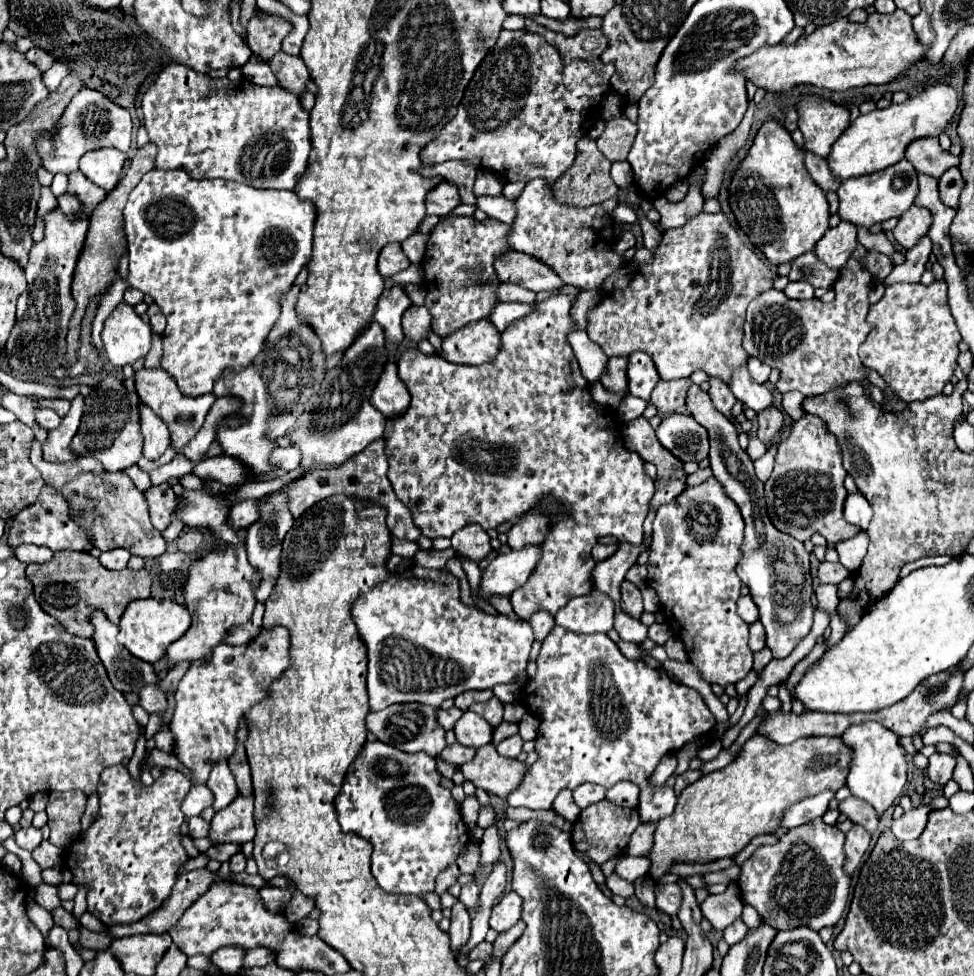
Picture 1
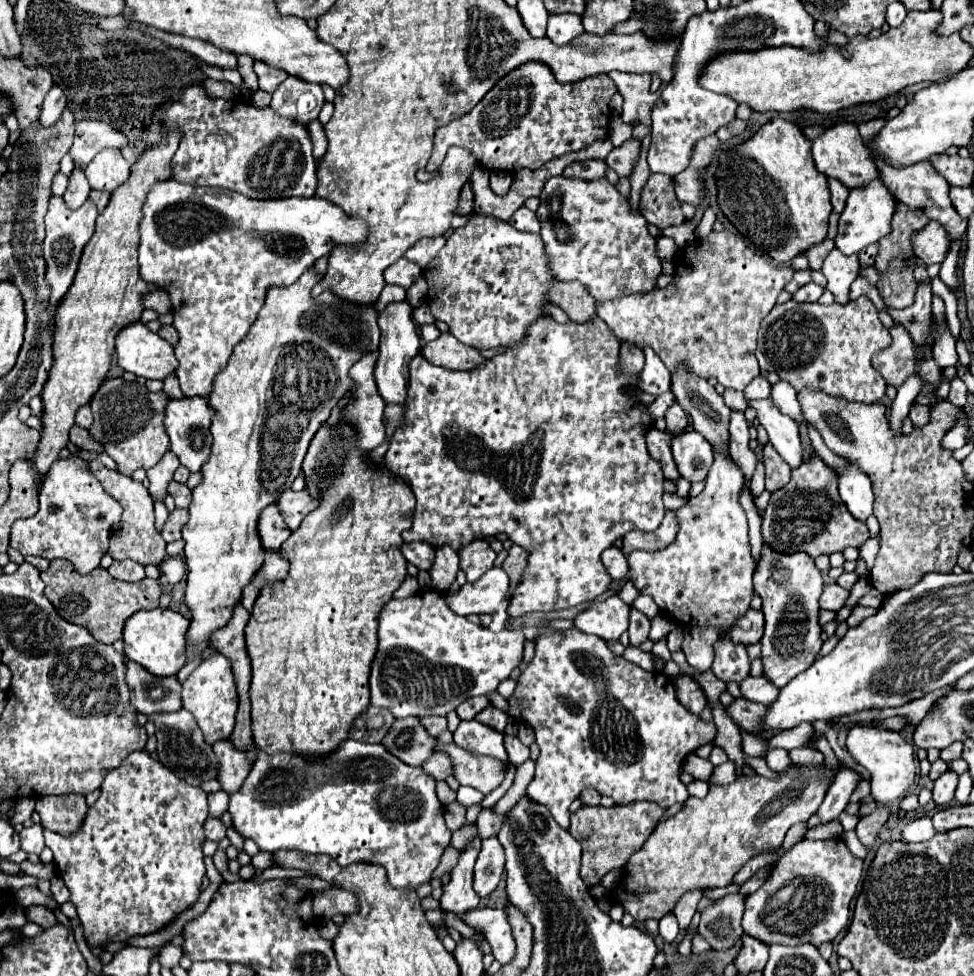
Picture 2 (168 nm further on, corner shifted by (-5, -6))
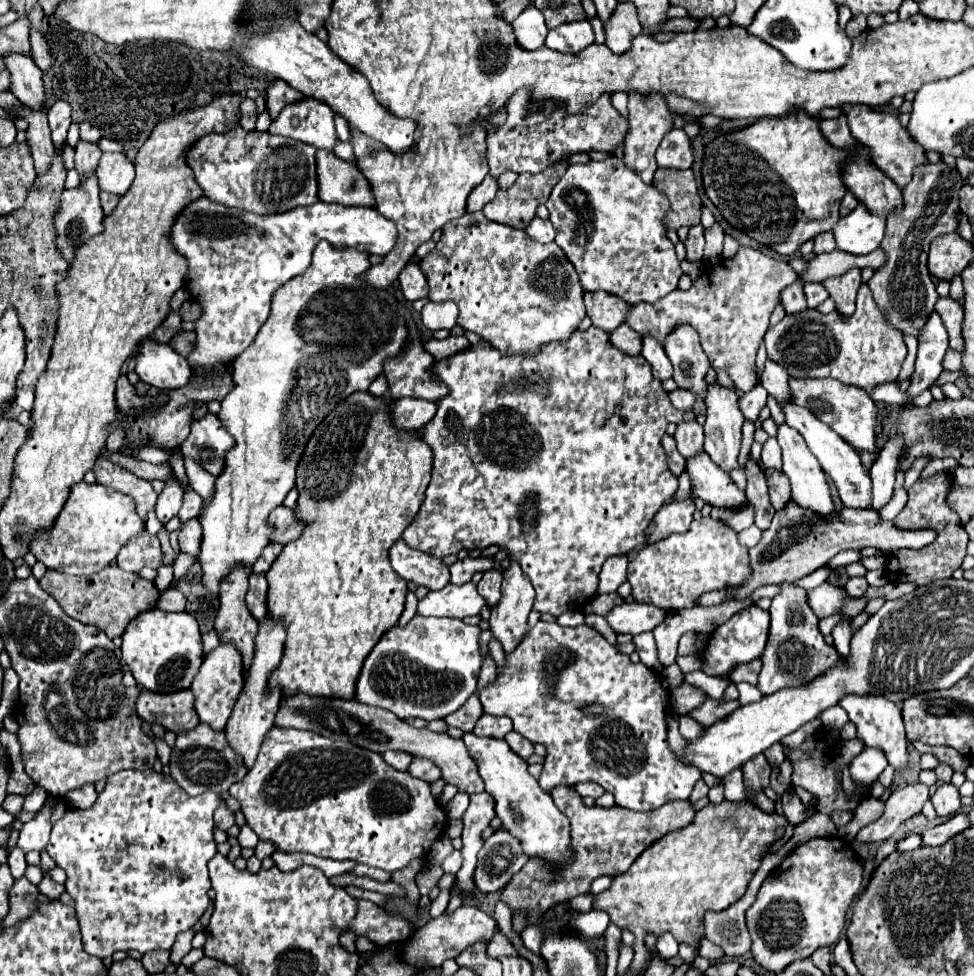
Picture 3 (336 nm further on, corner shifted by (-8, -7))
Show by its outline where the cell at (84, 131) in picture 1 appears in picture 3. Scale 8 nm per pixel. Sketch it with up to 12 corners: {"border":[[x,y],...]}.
{"border":[[88,122],[80,124],[80,140],[98,142],[100,130]]}

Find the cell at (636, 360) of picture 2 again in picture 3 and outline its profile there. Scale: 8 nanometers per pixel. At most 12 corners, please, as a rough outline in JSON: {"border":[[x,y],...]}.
{"border":[[620,324],[610,336],[616,348],[640,356],[642,336]]}

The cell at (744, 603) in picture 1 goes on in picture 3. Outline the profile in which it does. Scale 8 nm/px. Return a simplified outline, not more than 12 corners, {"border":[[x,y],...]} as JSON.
{"border":[[758,606],[718,626],[702,654],[704,672],[722,676],[760,658],[768,612]]}

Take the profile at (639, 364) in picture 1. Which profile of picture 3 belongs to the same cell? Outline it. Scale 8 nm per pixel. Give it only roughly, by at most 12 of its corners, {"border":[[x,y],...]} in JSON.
{"border":[[644,338],[642,356],[656,380],[672,378],[672,364],[656,340]]}

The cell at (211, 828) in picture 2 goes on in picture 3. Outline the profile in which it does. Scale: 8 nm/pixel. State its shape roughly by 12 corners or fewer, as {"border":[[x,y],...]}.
{"border":[[224,802],[214,812],[214,824],[224,832],[234,826],[234,814]]}

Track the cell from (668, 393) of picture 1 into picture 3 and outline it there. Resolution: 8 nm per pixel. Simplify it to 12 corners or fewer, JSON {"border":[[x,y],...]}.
{"border":[[696,420],[678,424],[674,440],[684,458],[702,450],[702,426]]}

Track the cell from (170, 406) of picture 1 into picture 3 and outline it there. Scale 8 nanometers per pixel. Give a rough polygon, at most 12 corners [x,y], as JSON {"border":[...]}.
{"border":[[208,412],[192,422],[180,446],[212,476],[234,444],[222,420]]}

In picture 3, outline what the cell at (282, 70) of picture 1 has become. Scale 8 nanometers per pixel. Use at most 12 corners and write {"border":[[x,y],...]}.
{"border":[[310,96],[286,104],[268,130],[332,150],[332,108]]}

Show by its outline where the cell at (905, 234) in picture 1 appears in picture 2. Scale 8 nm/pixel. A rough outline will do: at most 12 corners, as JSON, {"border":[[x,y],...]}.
{"border":[[937,221],[915,235],[917,257],[925,265],[943,263],[951,239]]}

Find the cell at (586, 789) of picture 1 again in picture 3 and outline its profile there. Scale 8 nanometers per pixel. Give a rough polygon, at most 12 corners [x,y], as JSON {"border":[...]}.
{"border":[[582,782],[576,786],[580,796],[598,800],[604,788],[596,782]]}

